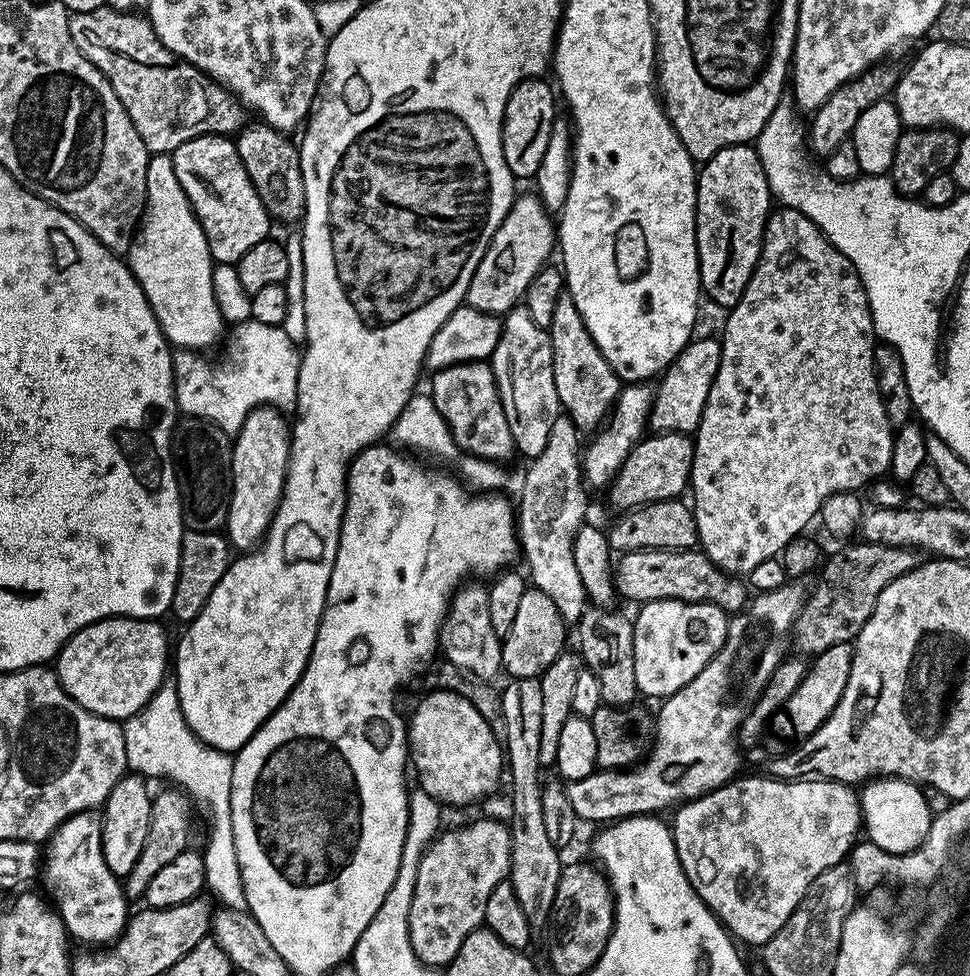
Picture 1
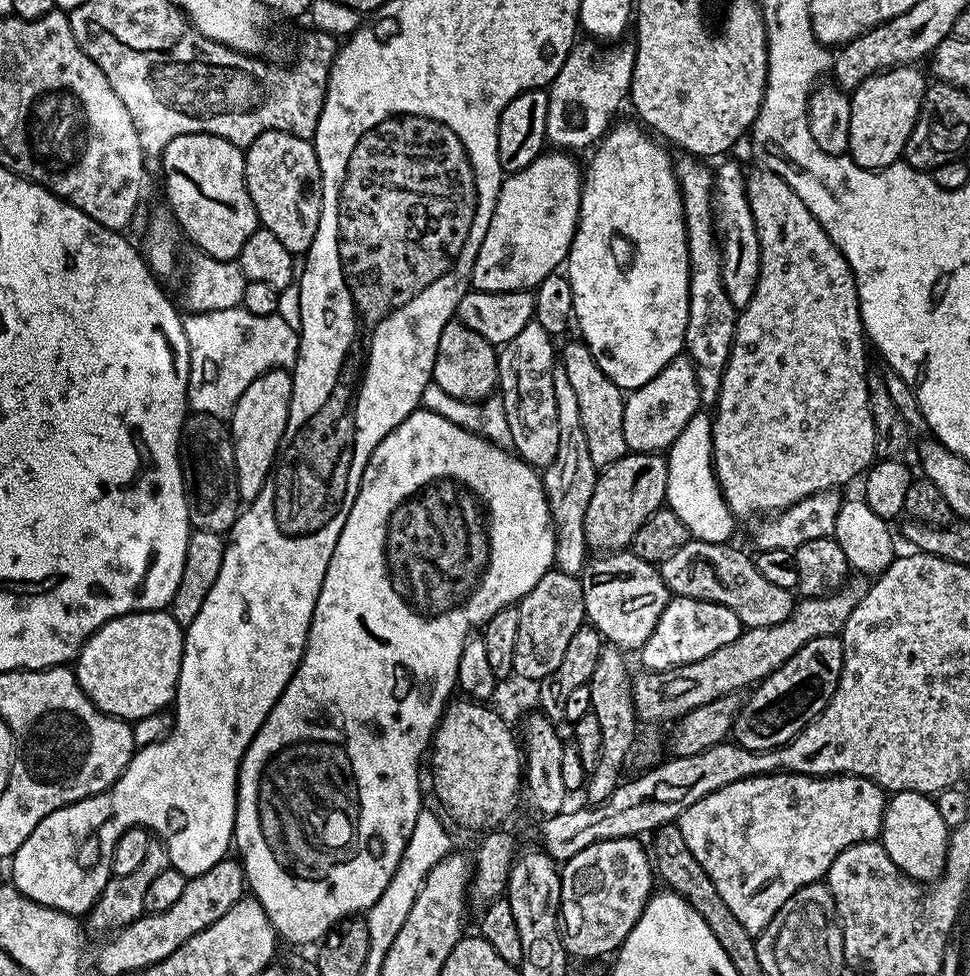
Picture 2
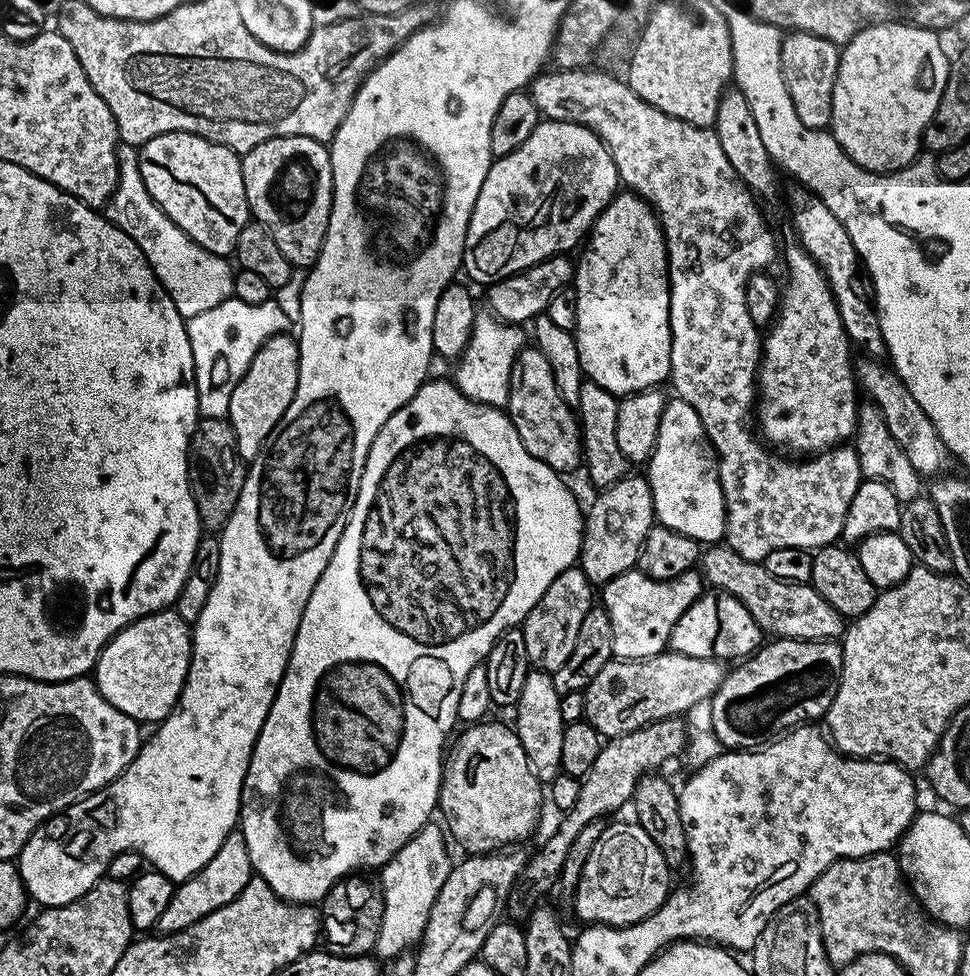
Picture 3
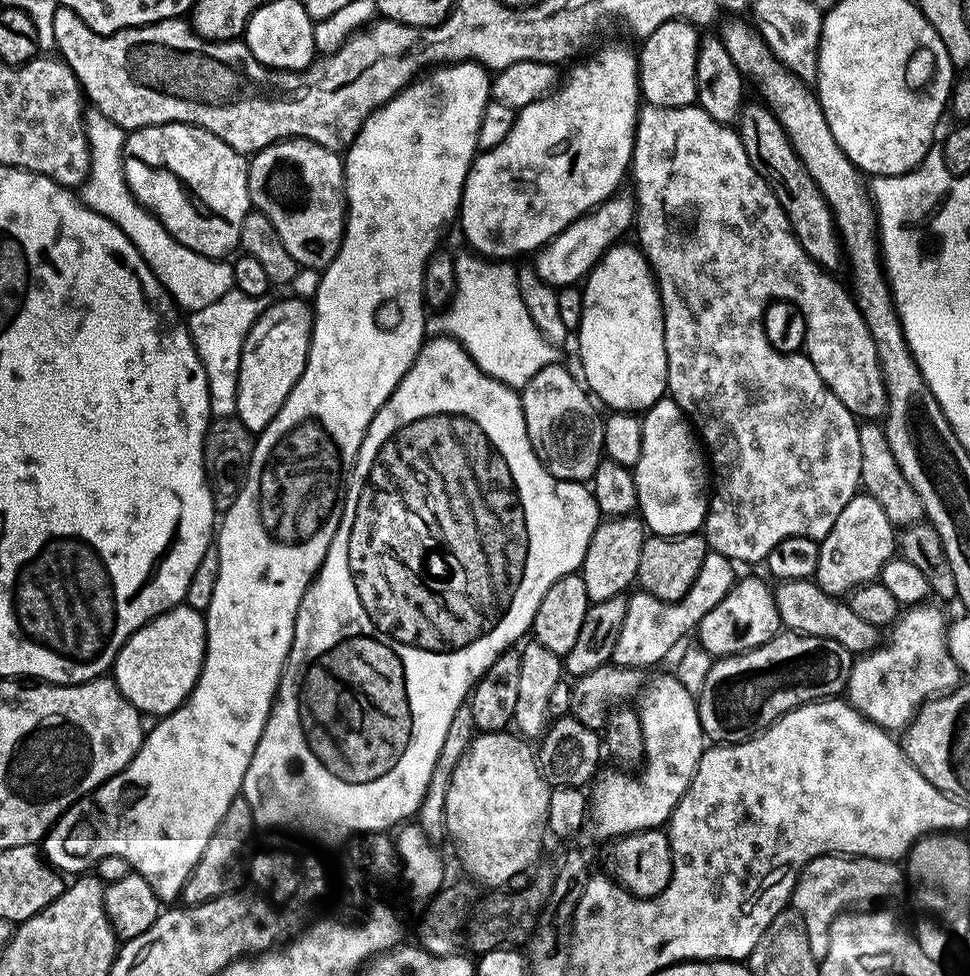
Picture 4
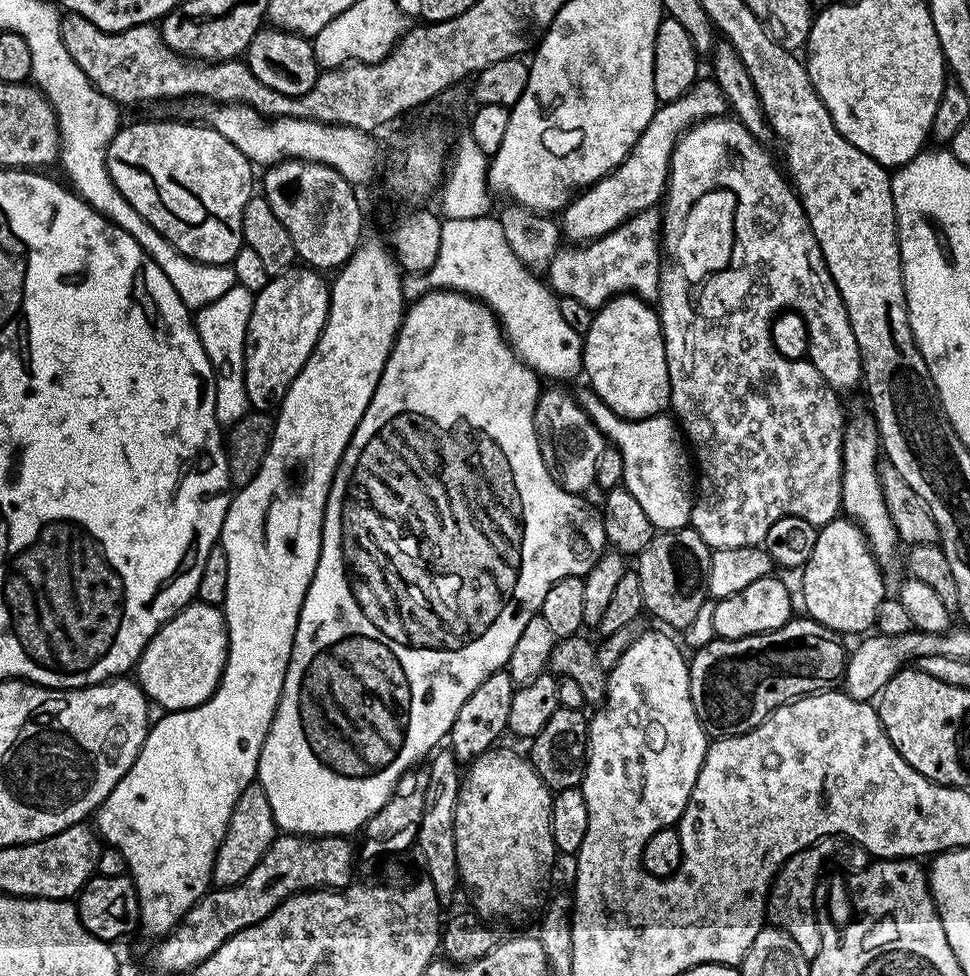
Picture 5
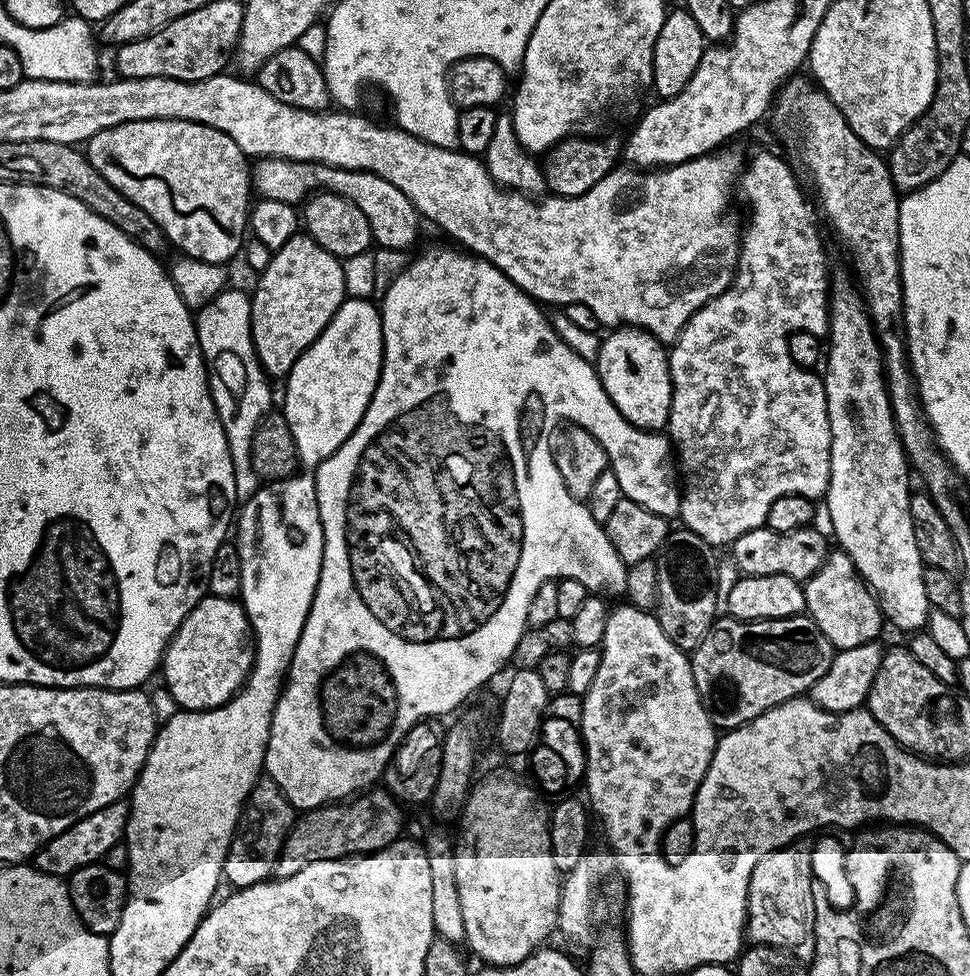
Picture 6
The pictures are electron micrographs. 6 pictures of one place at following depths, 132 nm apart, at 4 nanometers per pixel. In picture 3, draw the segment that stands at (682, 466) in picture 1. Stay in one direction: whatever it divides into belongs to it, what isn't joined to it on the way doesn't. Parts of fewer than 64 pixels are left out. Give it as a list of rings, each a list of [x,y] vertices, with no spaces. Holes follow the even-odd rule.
[[[630,474],[597,496],[600,497],[586,508],[578,566],[593,585],[603,586],[618,574],[637,567],[644,539],[654,527],[654,498],[644,474]]]

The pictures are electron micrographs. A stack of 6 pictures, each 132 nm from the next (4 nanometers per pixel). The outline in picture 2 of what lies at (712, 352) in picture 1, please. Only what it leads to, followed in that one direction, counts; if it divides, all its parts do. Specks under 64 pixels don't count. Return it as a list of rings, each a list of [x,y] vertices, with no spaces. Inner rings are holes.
[[[681,354],[671,360],[650,382],[641,388],[631,389],[624,401],[622,434],[626,434],[629,452],[663,453],[686,430],[686,422],[701,411],[700,383],[696,377],[696,366],[687,355]]]

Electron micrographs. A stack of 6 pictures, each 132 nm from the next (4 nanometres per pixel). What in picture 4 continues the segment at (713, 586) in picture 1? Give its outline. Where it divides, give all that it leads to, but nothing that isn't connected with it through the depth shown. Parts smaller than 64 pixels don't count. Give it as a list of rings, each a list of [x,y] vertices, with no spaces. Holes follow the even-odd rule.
[[[813,579],[781,581],[775,587],[774,594],[781,625],[789,631],[801,632],[807,636],[830,638],[840,646],[845,646],[848,652],[853,654],[870,652],[879,645],[879,629],[858,617],[845,601],[821,590],[819,584]]]

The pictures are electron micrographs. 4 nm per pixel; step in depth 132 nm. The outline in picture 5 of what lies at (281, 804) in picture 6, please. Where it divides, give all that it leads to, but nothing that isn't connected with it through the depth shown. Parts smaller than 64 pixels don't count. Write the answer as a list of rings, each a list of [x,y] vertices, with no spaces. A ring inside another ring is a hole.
[[[253,782],[238,794],[238,802],[234,802],[234,810],[230,814],[230,822],[226,834],[222,838],[219,850],[212,863],[212,884],[216,888],[232,888],[266,854],[266,850],[276,841],[278,829],[274,822],[274,810],[270,810],[270,801],[266,799],[266,790],[258,782]]]

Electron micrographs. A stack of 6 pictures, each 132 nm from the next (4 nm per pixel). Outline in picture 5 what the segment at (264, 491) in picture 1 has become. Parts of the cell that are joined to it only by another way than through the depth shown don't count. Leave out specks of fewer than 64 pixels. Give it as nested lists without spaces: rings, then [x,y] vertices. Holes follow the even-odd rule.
[[[296,266],[283,276],[271,277],[263,290],[255,293],[253,309],[250,310],[249,324],[246,326],[244,358],[244,381],[249,405],[255,411],[271,413],[290,390],[294,378],[306,366],[310,354],[320,340],[322,330],[328,321],[328,302],[330,284],[323,280],[321,273],[315,268]]]

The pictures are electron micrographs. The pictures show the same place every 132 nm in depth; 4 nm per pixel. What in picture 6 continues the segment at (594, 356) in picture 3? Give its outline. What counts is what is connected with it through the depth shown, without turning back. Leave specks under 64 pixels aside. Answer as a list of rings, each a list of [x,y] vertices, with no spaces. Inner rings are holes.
[[[620,326],[600,341],[594,367],[606,394],[635,428],[660,430],[672,409],[672,375],[665,345],[635,326]]]

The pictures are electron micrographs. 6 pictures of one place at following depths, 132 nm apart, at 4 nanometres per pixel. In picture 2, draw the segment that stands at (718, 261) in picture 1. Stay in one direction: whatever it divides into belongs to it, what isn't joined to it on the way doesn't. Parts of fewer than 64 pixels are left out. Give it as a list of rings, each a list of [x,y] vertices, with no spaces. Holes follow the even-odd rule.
[[[724,164],[714,172],[714,208],[718,213],[718,228],[724,231],[722,236],[722,263],[720,273],[724,283],[724,292],[736,309],[747,308],[750,298],[754,298],[754,288],[760,277],[760,243],[758,230],[754,226],[752,211],[748,205],[748,186],[746,183],[745,169],[740,169],[736,164]]]

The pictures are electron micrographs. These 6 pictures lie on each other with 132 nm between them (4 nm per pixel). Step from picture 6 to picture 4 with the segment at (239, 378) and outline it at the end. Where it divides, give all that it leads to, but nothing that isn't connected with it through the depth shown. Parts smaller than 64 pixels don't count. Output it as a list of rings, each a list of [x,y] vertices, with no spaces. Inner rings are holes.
[[[234,290],[223,295],[218,302],[202,306],[202,310],[187,317],[188,332],[192,336],[198,358],[206,370],[213,417],[231,416],[235,413],[242,342],[250,326],[270,304],[271,299],[268,296],[244,295]]]

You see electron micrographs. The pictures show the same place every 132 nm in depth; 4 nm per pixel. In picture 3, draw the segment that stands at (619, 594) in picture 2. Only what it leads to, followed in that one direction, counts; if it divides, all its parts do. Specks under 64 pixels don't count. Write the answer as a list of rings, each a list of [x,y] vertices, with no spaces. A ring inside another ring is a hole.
[[[633,570],[615,576],[603,585],[602,606],[608,612],[614,630],[612,655],[617,660],[649,660],[669,647],[672,627],[686,610],[702,595],[702,576],[699,571],[686,572],[674,580],[655,580],[645,572]]]

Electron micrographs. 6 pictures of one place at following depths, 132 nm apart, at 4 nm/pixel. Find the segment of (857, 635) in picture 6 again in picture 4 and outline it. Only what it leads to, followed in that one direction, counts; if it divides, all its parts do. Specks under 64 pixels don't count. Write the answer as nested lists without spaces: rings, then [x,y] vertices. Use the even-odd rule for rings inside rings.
[[[858,494],[842,506],[838,522],[834,522],[830,534],[826,534],[819,545],[818,570],[814,580],[821,590],[840,598],[852,593],[855,588],[873,583],[879,577],[886,562],[897,555],[898,532],[872,496]]]

